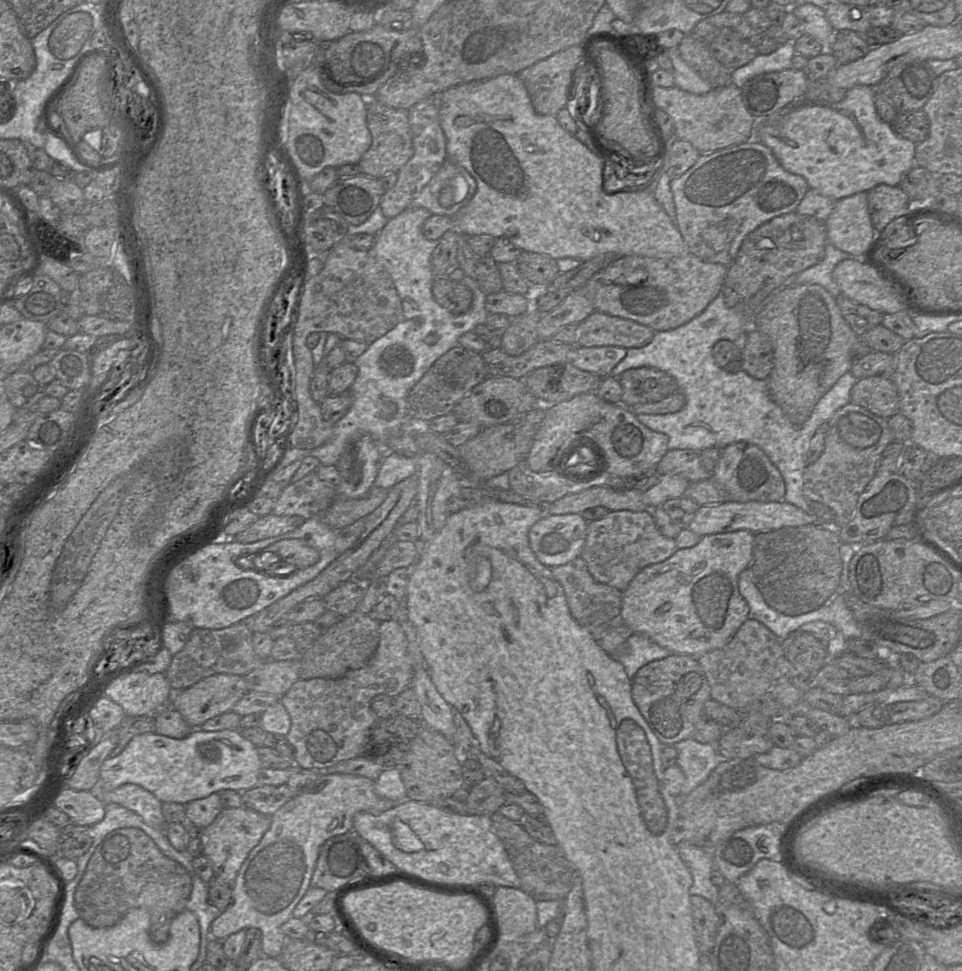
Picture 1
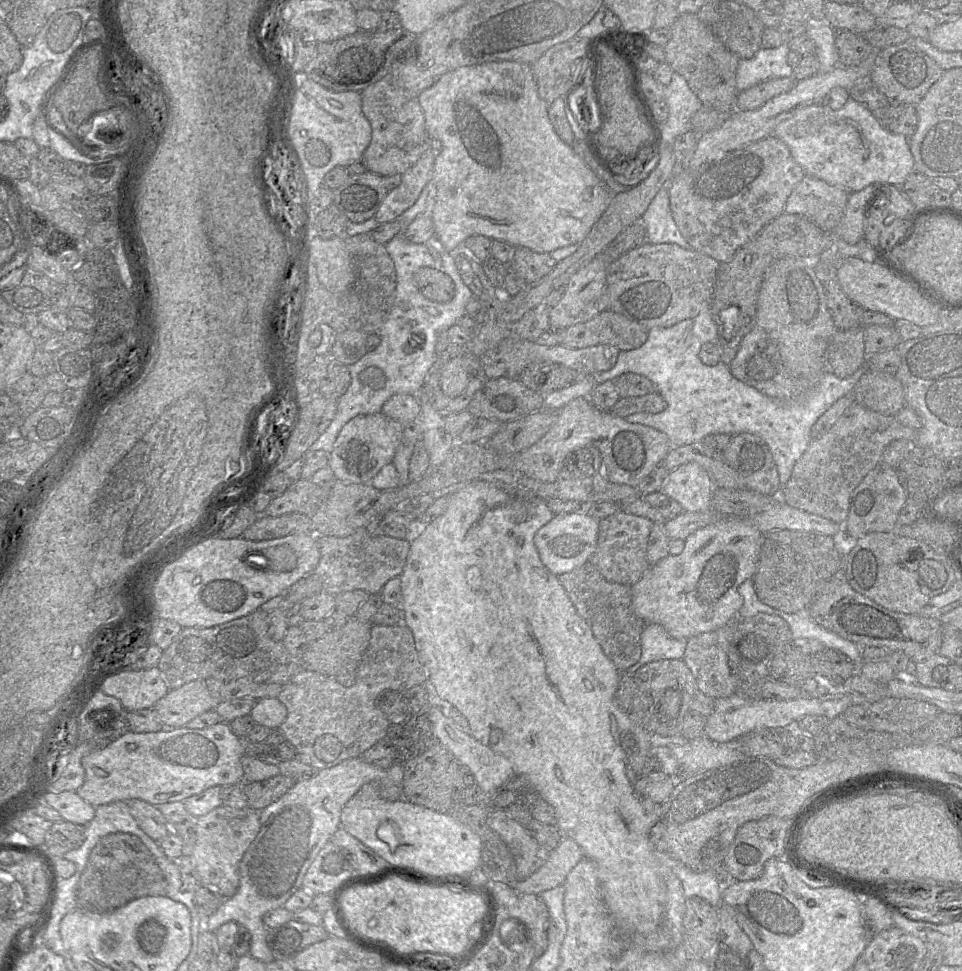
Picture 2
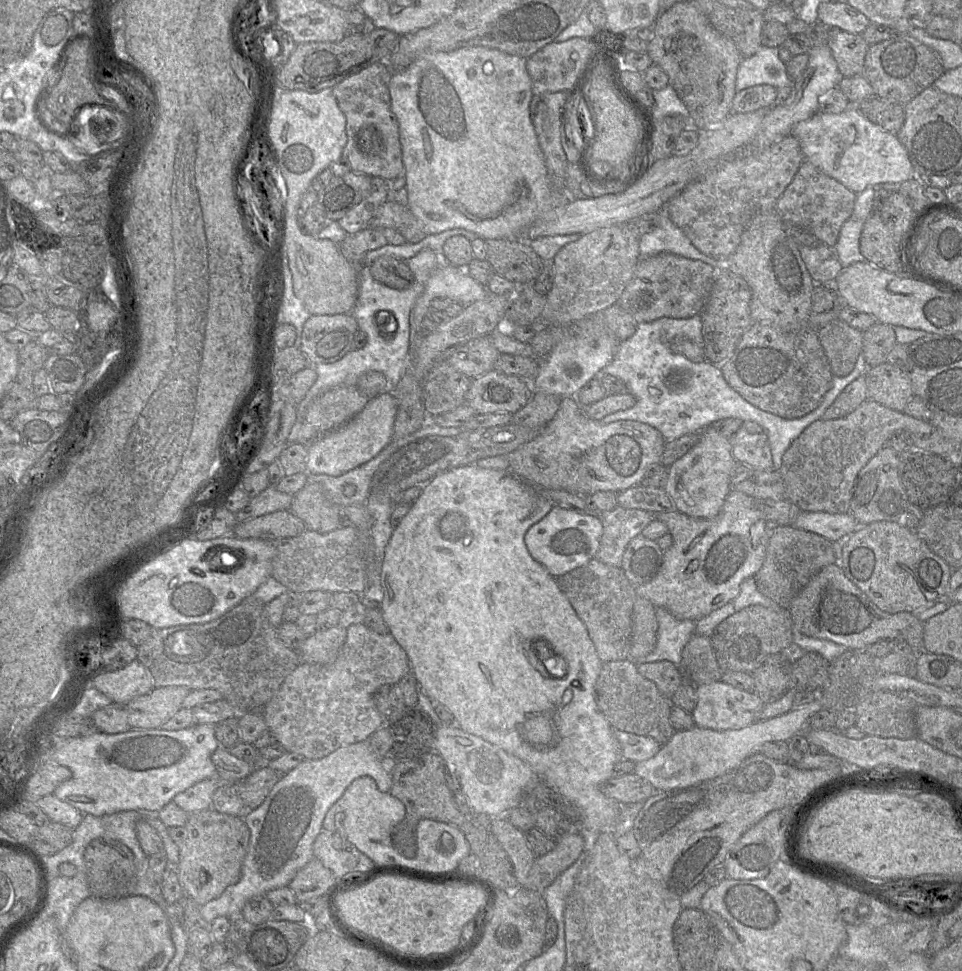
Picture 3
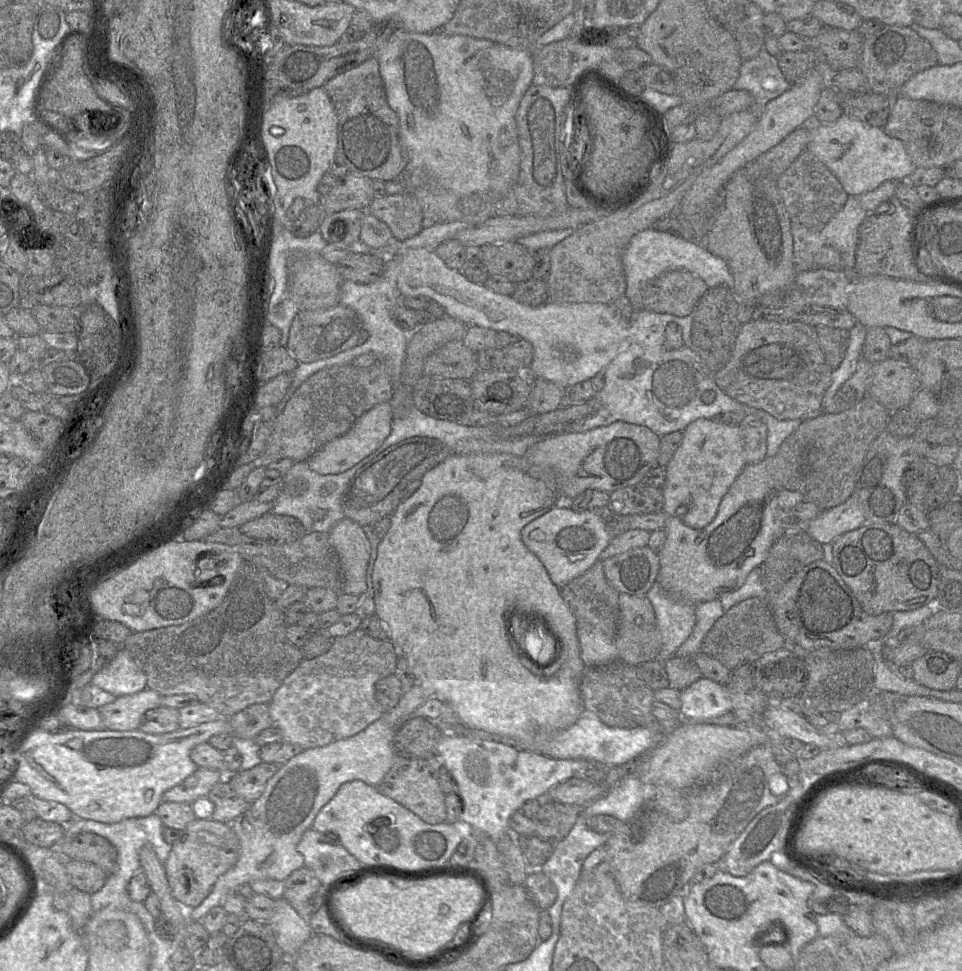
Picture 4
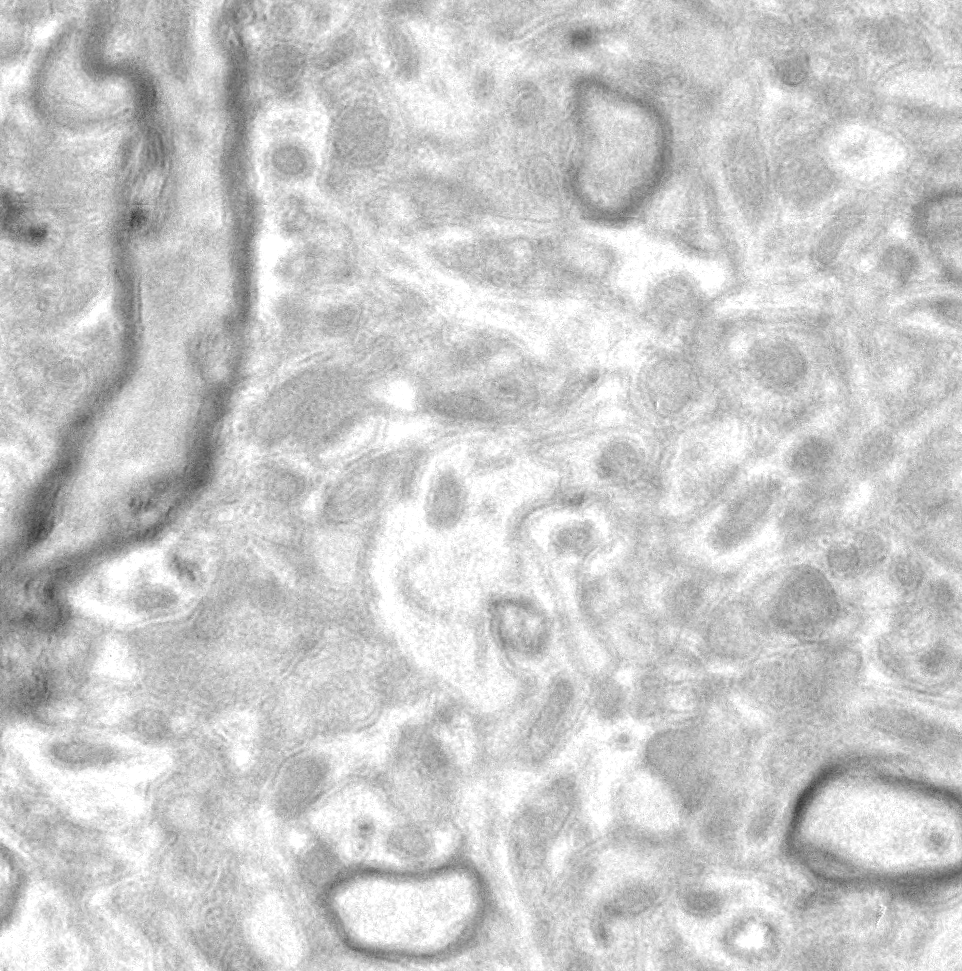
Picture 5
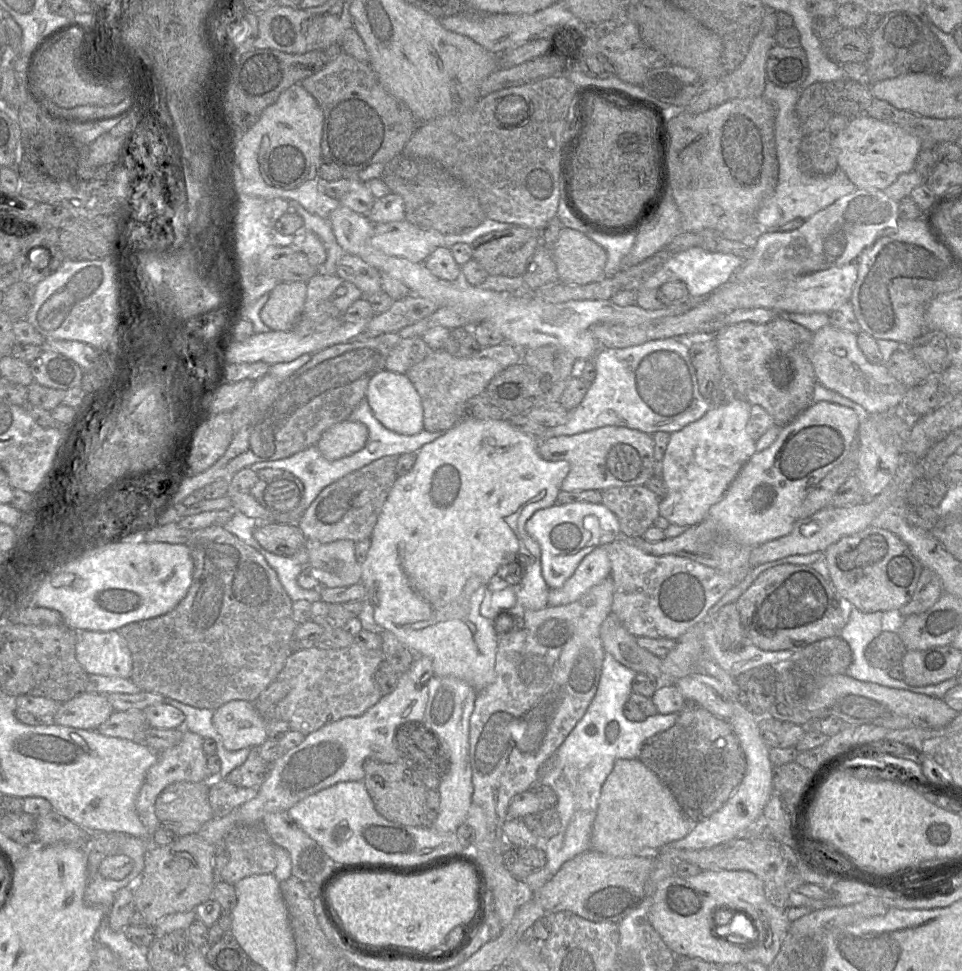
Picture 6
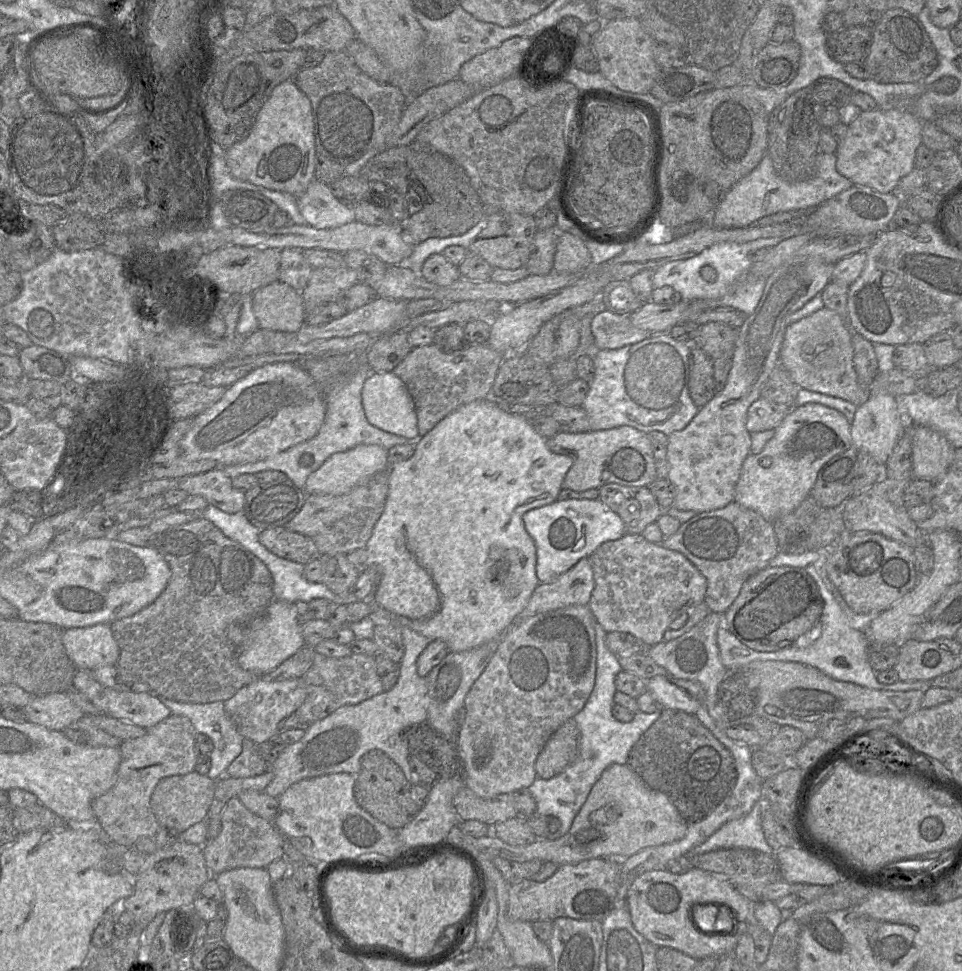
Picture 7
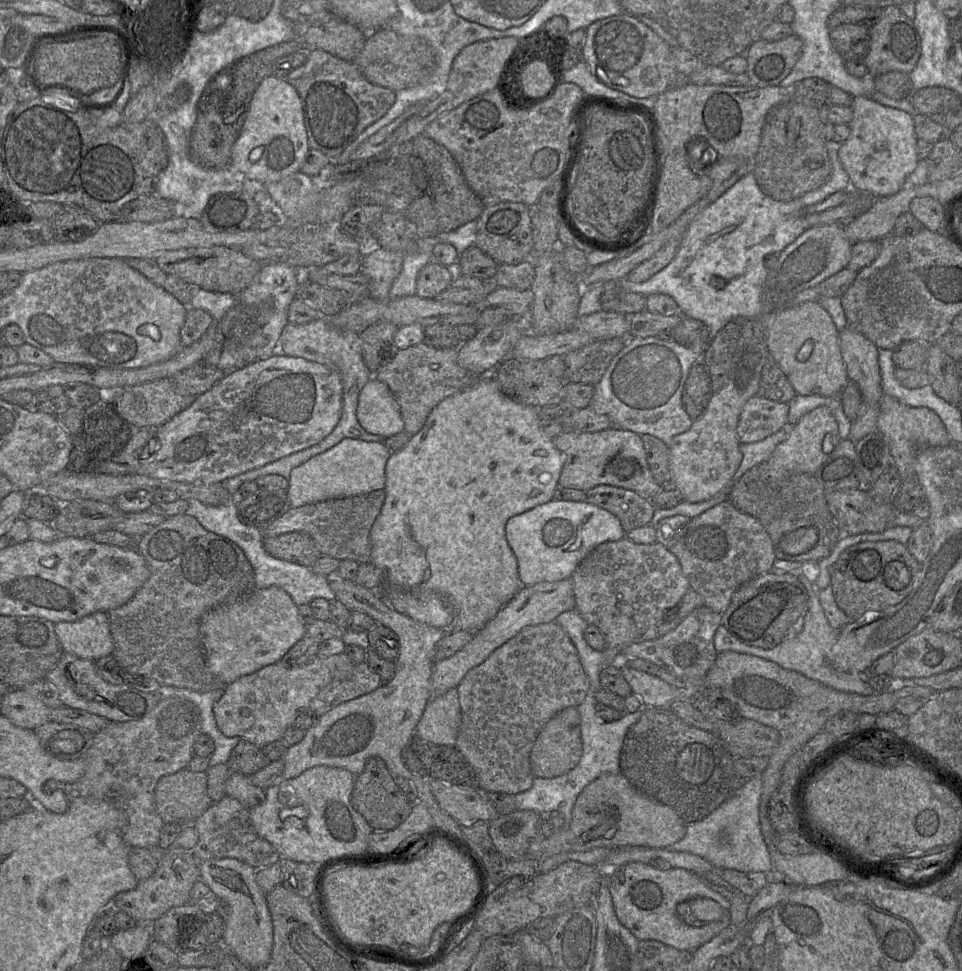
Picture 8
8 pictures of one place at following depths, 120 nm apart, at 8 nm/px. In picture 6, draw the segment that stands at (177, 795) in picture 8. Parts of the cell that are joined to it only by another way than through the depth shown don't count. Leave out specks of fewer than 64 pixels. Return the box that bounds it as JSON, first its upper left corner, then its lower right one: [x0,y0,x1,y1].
[155,781,213,837]

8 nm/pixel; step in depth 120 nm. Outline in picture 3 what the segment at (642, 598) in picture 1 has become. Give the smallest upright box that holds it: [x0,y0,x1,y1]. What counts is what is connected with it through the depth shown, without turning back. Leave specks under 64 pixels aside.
[634,490,775,621]

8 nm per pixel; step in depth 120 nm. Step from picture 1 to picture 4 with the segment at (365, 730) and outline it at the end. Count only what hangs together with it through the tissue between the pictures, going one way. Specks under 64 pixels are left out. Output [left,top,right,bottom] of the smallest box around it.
[269,629,399,749]

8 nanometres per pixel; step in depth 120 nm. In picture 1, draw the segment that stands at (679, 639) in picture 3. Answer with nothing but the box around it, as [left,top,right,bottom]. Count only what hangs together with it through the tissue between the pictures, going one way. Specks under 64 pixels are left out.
[612,633,672,680]

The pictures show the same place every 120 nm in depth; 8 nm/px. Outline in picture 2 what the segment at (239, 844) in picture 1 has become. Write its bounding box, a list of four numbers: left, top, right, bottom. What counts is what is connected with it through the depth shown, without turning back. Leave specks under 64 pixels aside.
[190,806,260,899]

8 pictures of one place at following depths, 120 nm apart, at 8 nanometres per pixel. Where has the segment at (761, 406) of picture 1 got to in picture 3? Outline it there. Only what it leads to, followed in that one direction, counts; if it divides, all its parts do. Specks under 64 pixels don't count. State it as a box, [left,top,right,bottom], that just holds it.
[600,315,868,470]

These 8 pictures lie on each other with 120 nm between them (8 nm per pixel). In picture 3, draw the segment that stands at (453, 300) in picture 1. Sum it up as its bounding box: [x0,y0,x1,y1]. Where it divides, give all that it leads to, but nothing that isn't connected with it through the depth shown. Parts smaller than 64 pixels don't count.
[368,256,414,289]

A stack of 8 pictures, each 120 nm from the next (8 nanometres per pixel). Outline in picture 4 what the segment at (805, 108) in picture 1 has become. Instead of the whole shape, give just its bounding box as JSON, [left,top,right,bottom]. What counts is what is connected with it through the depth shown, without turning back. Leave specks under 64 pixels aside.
[806,115,916,196]

